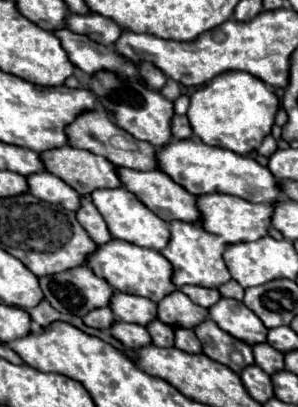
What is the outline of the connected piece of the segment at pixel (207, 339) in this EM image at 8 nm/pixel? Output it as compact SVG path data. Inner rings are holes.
M212 319L204 321L202 325L198 325L194 333L196 333L198 339L202 341L204 355L208 355L210 359L226 365L228 369L240 373L244 367L254 365L252 347L246 345L244 341L234 339L234 337L228 335L226 331L222 331Z

